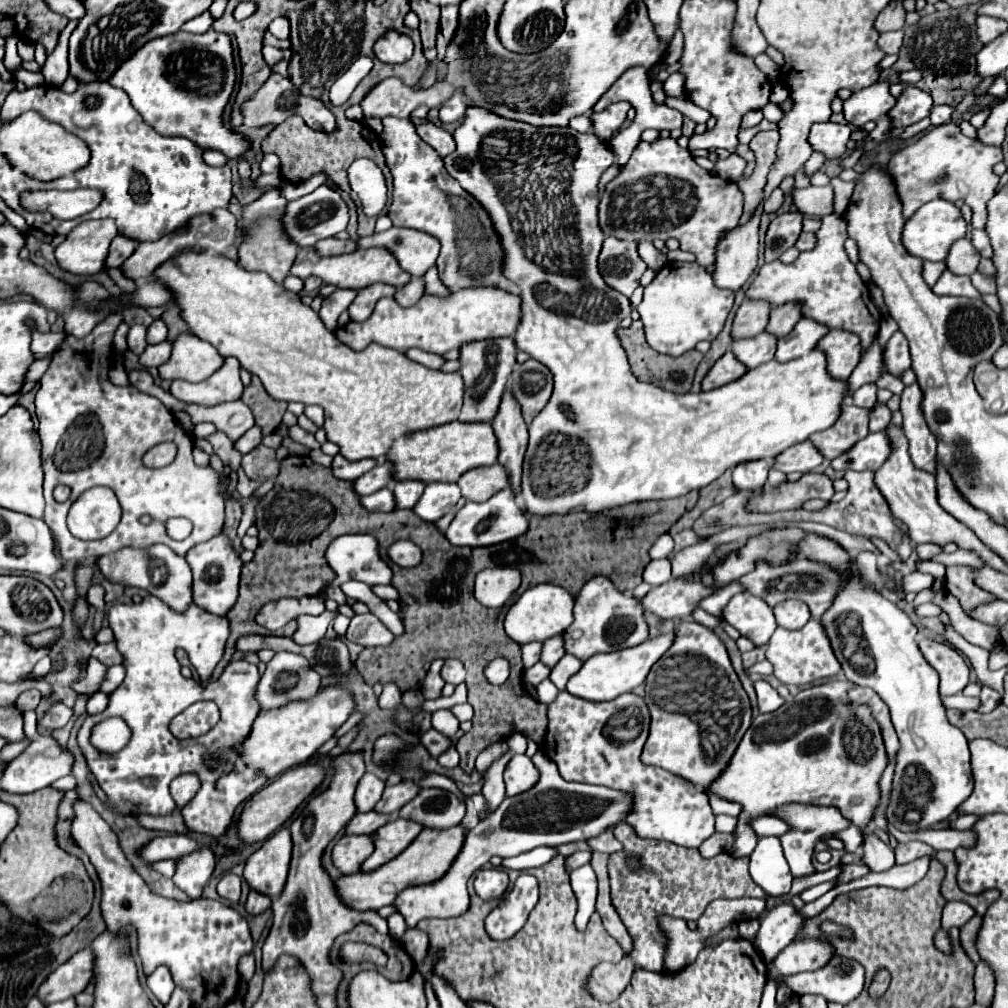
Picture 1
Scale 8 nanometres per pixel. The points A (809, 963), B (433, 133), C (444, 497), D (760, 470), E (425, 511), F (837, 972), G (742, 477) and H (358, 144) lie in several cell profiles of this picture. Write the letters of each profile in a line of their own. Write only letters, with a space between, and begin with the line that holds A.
A
B
C E
D G
F
H

